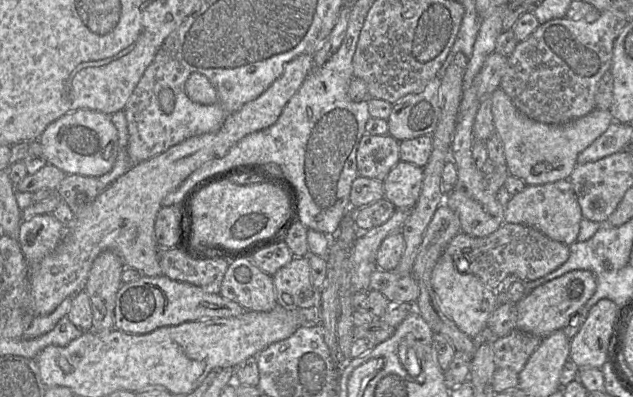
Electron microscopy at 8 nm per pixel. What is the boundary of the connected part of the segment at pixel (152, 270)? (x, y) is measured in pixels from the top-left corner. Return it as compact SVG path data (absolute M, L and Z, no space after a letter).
M301 54L293 58L285 65L280 77L256 99L246 103L238 111L229 115L217 132L190 137L153 158L133 165L125 174L100 192L89 208L77 217L74 215L74 222L70 226L70 232L66 238L37 265L30 265L29 267L29 281L34 298L36 316L45 316L52 313L65 298L72 297L84 290L94 260L106 250L113 251L119 255L123 261L124 270L132 268L139 271L143 276L161 276L162 270L158 260L154 223L156 215L162 207L162 200L202 164L224 156L232 146L248 134L274 124L287 102L301 87L312 67L313 56L310 54Z

